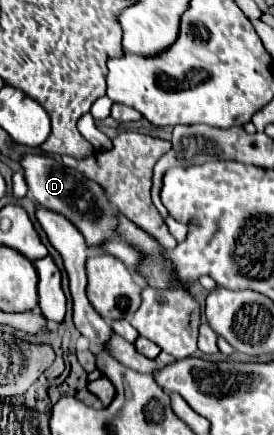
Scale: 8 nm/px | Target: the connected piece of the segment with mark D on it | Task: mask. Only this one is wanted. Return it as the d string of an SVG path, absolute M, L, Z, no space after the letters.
M21 155L19 159L21 167L23 167L23 175L29 187L29 197L33 197L37 203L41 203L43 207L57 211L61 215L65 215L71 223L75 223L75 227L83 233L85 241L89 247L99 245L101 241L109 239L109 237L117 237L115 227L117 227L117 219L115 219L115 209L113 205L107 201L103 189L83 177L79 171L65 167L59 159L55 159L53 155Z

